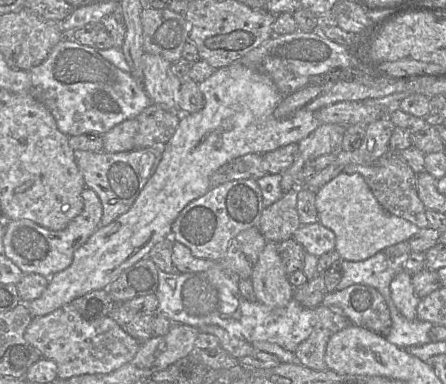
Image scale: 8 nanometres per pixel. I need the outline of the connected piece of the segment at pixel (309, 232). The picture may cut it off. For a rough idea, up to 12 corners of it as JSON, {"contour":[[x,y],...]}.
{"contour":[[321,223],[300,225],[293,239],[320,257],[335,250],[335,235]]}

